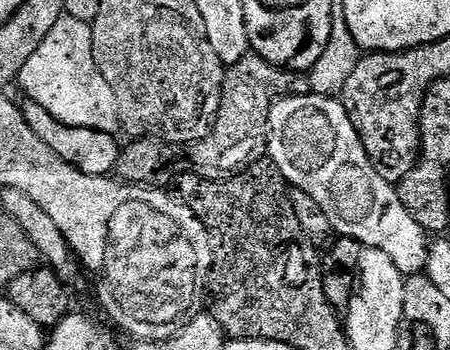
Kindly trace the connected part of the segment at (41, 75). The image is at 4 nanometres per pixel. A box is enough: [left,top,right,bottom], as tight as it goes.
[18,16,120,132]

